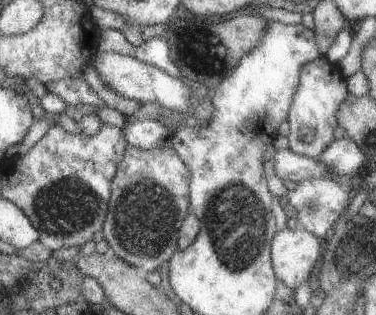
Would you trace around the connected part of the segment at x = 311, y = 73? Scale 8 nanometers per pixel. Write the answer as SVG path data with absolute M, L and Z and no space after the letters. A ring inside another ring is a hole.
M318 58L306 63L299 74L299 85L292 99L292 106L287 118L290 132L287 136L292 152L311 159L317 159L325 148L334 142L334 130L337 124L337 111L350 94L344 76L336 64L327 58ZM310 126L314 130L312 142L304 142L300 136L300 128Z

